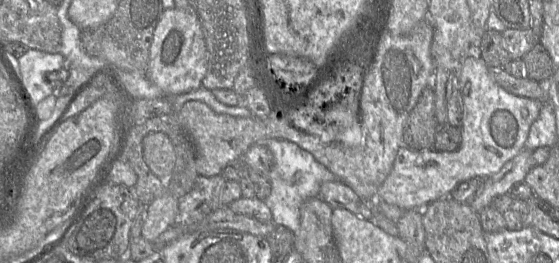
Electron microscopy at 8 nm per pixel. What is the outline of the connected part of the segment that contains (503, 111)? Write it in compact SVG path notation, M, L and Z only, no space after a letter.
M468 55L463 59L458 80L459 90L462 92L464 100L460 147L454 152L440 152L435 149L414 150L405 146L400 147L389 175L378 189L377 197L381 201L397 206L402 210L423 210L430 203L449 196L456 185L464 180L474 177L487 178L494 175L524 148L530 127L538 118L543 103L506 91L493 79L491 70L481 56Z

